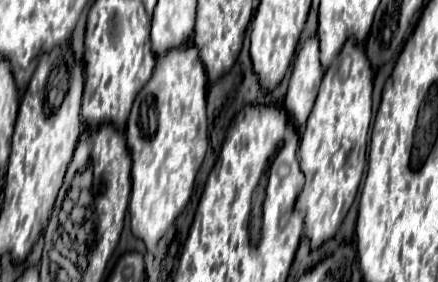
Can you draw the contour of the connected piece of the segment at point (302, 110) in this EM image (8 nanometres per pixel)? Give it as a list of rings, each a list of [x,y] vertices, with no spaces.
[[[313,36],[297,52],[289,80],[289,90],[283,102],[289,118],[299,128],[307,124],[321,80],[323,80],[323,68],[319,64],[319,40]]]

